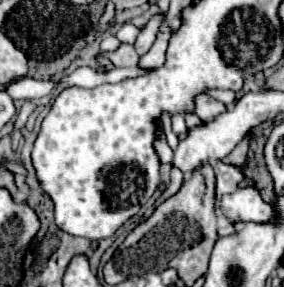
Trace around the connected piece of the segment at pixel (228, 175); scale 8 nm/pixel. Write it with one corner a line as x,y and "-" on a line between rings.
214,162
214,172
216,172
216,212
222,216
222,210
220,210
222,198
226,194
232,194
244,176
238,168
232,168
230,164
224,164
224,162

